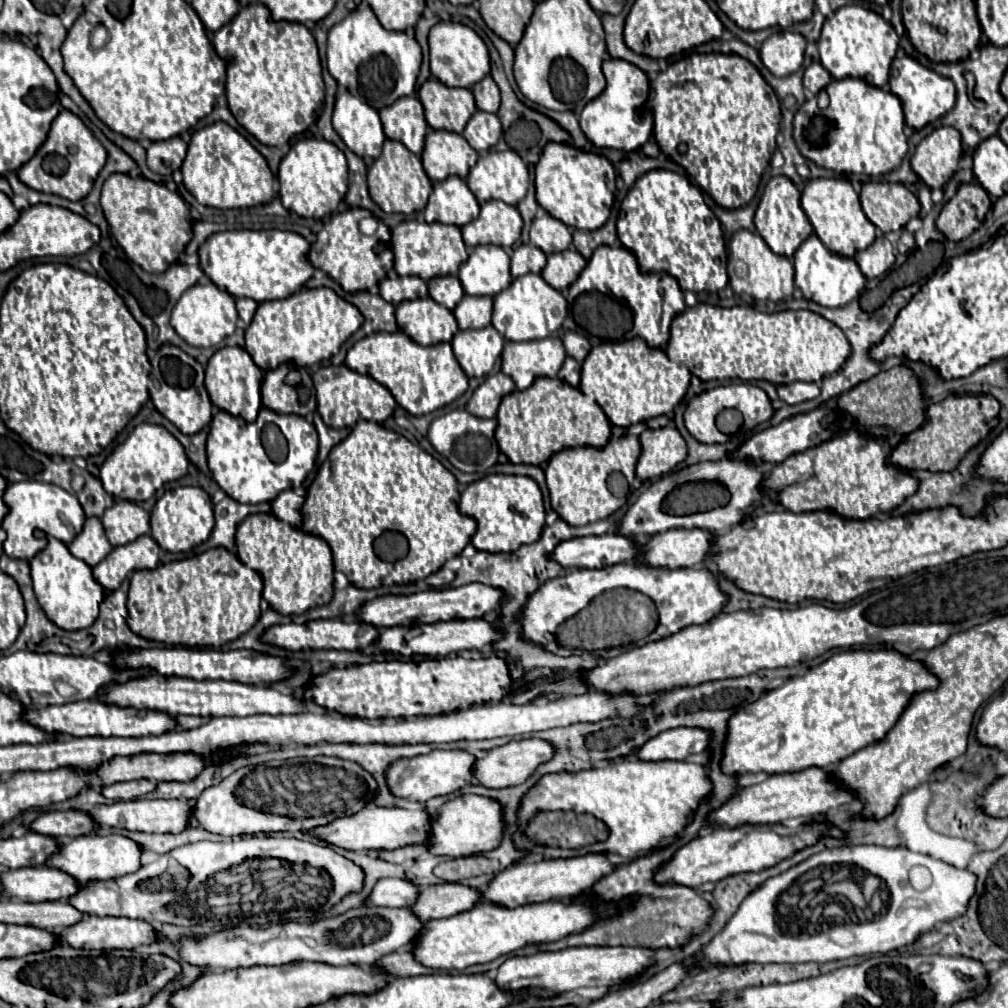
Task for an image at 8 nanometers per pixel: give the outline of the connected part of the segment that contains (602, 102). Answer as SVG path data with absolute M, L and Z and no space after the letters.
M615 58L603 62L603 74L607 78L607 86L601 96L583 108L581 130L597 148L615 148L625 152L637 150L653 132L653 114L651 108L645 106L649 98L649 78L635 64Z

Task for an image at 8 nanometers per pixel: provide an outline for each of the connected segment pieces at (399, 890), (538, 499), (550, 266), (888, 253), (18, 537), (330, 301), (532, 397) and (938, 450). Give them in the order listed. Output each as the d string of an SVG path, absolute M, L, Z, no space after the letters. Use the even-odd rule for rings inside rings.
M383 878L373 888L367 904L369 906L393 906L393 908L407 906L409 908L409 906L413 906L413 900L417 900L417 892L419 892L419 888L415 884L409 884L409 880Z
M489 474L471 482L461 494L459 510L477 522L477 532L471 544L485 552L513 552L521 544L531 544L541 536L545 526L543 496L537 482L529 476Z
M569 248L565 252L555 252L553 256L547 256L547 264L541 276L555 290L567 290L571 282L581 274L585 264L585 258L577 250Z
M881 236L881 238L875 238L875 242L865 248L865 250L859 250L853 260L857 262L857 266L861 268L861 272L867 276L867 278L875 278L875 276L881 276L885 274L893 262L895 262L895 256L893 256L893 246L891 242Z
M37 480L13 482L13 484L7 486L3 500L9 506L9 514L3 518L1 526L7 532L5 554L11 556L11 558L31 560L39 550L45 548L47 536L55 536L57 540L69 544L75 538L75 534L83 528L83 522L85 522L85 514L83 514L79 500L73 494L69 494L67 490L63 490L55 484L37 482ZM62 514L65 514L71 528L63 524L64 515ZM35 532L43 532L47 536L35 536Z
M303 288L289 298L261 302L245 330L245 350L265 372L279 364L309 368L339 352L341 344L363 324L361 312L331 288Z
M537 378L527 390L513 390L501 400L497 412L495 440L513 464L541 466L551 454L565 448L605 446L609 436L611 422L601 406L559 378Z
M947 396L943 402L927 406L925 416L927 422L907 434L907 438L893 448L889 460L893 466L907 472L949 472L959 464L969 448L973 448L991 428L997 426L999 402L993 396Z

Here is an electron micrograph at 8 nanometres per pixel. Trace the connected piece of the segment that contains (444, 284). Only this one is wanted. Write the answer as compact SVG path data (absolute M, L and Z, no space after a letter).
M435 276L429 280L429 296L453 310L457 302L463 298L463 286L457 276Z

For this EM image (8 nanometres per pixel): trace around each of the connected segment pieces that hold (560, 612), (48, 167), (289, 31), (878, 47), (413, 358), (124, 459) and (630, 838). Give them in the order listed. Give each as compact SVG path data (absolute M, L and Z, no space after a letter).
M625 562L625 564L613 564L609 568L601 570L587 570L587 568L575 568L575 570L563 570L557 578L545 580L533 596L525 602L525 608L521 608L517 620L521 624L521 638L533 646L543 646L547 652L557 656L573 656L583 654L583 650L565 650L555 642L555 628L583 610L597 594L611 588L631 588L647 594L657 610L659 610L659 626L653 632L653 640L667 638L675 632L679 632L685 626L693 624L705 624L713 616L717 616L727 602L727 598L719 592L715 576L707 568L677 568L677 570L661 570L661 568L647 568L641 564Z
M61 110L51 124L45 144L41 144L33 160L29 160L29 164L23 164L17 170L17 174L19 180L33 190L57 194L67 200L81 200L93 188L93 182L101 172L101 168L105 166L105 162L107 162L107 150L93 136L93 132L81 122L79 116L75 116L69 110Z
M247 4L229 24L215 32L213 46L225 62L229 110L261 144L281 146L317 120L325 98L325 84L317 44L305 24L277 22L263 4Z
M843 6L825 20L819 38L821 64L833 78L861 78L873 86L885 86L889 80L891 62L899 48L899 36L883 16L863 6Z
M373 332L361 338L345 358L345 366L375 378L395 396L397 404L413 416L435 412L467 390L467 376L453 356L451 344L421 346L403 332Z
M139 424L103 462L99 479L103 488L119 500L147 500L171 480L187 472L189 458L173 434L157 424Z
M635 753L613 760L597 762L594 764L593 770L585 770L585 772L577 772L577 774L569 774L569 772L563 772L563 774L547 774L547 776L543 776L543 778L539 780L539 784L533 786L533 788L527 792L527 796L523 798L521 808L519 808L519 830L521 830L523 824L527 824L529 820L533 820L533 816L535 816L537 812L547 812L547 810L569 810L569 808L573 808L573 812L589 812L591 816L597 816L597 820L605 820L605 824L609 824L609 840L605 840L605 844L593 844L593 848L577 848L577 850L567 850L567 848L541 848L541 844L533 844L533 840L529 840L529 838L521 838L521 840L519 840L517 834L513 836L513 840L515 840L515 846L517 846L519 850L525 850L527 854L539 852L539 854L543 854L543 856L547 856L547 858L573 858L573 856L583 856L583 854L589 854L589 852L603 852L603 854L615 854L615 856L619 856L619 858L623 858L623 860L635 860L641 852L647 854L647 852L655 850L655 848L659 846L661 840L681 836L681 832L685 830L685 824L689 824L693 812L697 810L697 804L699 804L701 800L705 800L705 796L709 796L711 790L713 790L713 786L711 786L709 774L707 774L705 766L701 766L701 764L691 764L691 762L677 760L643 762Z

